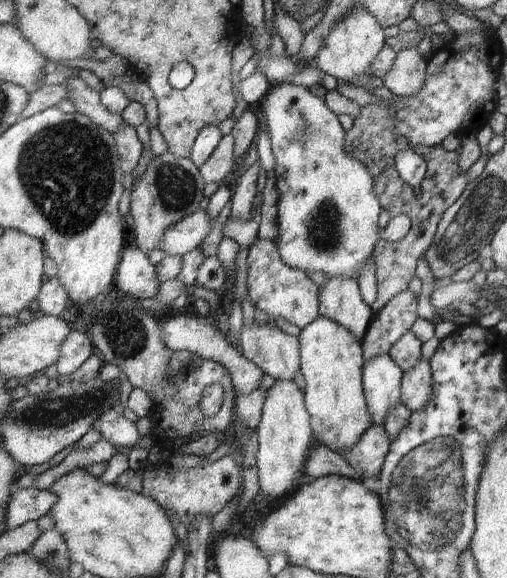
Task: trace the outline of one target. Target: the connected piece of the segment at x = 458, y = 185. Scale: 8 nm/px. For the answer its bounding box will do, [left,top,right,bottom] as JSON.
[343,101,468,314]

